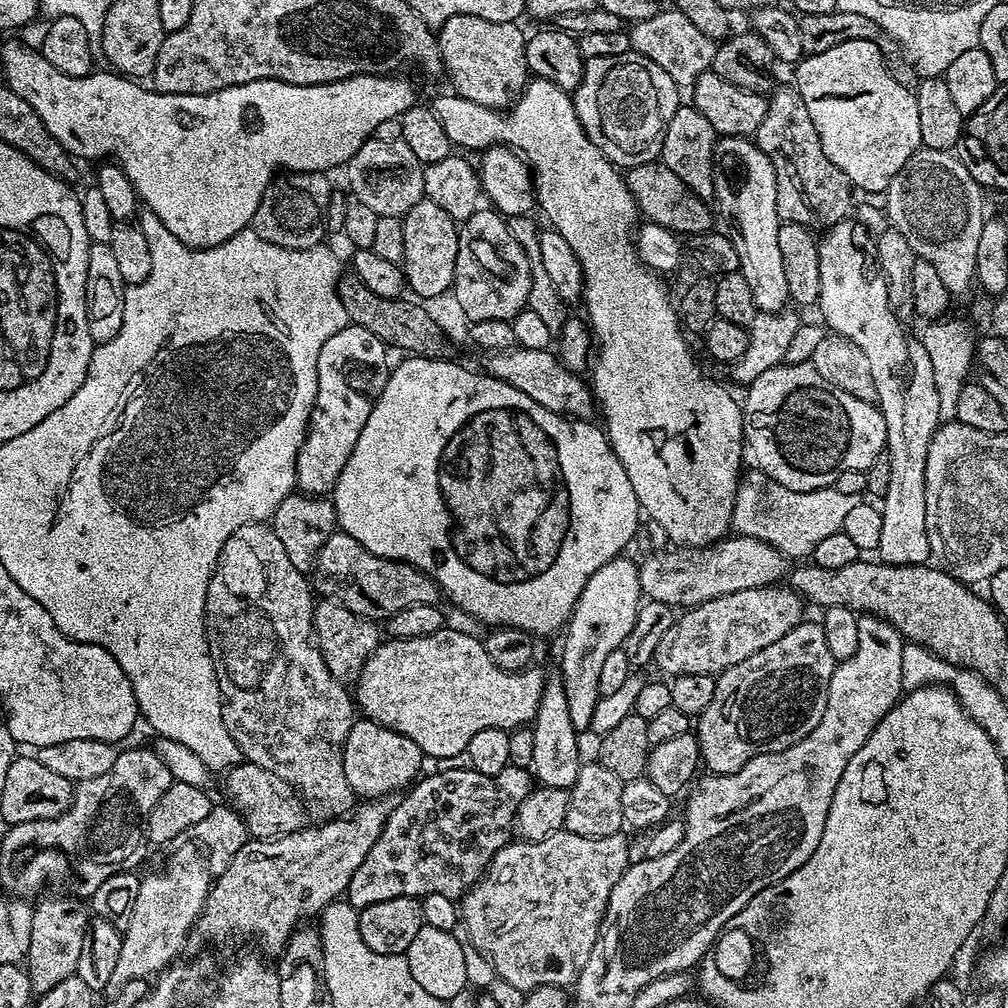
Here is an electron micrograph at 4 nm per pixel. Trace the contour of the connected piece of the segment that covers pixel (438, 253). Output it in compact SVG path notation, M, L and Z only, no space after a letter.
M427 198L416 203L402 218L402 234L406 238L404 255L404 279L413 297L429 302L435 296L451 289L456 283L456 263L458 262L458 221L450 218L442 206Z

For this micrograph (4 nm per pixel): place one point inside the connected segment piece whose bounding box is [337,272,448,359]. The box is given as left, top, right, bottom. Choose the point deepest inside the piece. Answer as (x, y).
(404, 323)

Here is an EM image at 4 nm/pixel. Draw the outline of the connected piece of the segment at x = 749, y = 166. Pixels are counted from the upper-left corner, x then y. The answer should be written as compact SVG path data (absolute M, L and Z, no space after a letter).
M721 136L716 141L712 155L712 173L714 174L714 208L722 219L728 223L726 234L738 250L738 262L742 278L750 285L750 294L761 312L783 312L789 303L786 290L786 274L782 267L782 253L778 247L778 230L781 226L778 214L778 186L774 166L766 154L756 145L755 139L746 136Z

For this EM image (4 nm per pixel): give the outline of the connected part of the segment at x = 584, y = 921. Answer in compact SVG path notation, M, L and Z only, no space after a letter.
M561 830L550 834L550 838L509 842L502 850L498 850L498 854L494 854L494 858L488 864L488 871L481 876L471 892L464 893L462 897L462 927L470 934L470 942L474 942L474 946L478 946L478 950L492 963L497 977L501 981L505 980L510 987L517 988L521 994L533 992L534 989L542 986L564 988L575 985L582 974L582 966L586 966L586 962L590 958L590 950L594 950L594 942L598 938L598 930L604 921L610 894L614 890L614 886L618 886L618 878L622 878L622 874L628 869L630 863L628 840L624 835L623 831L618 831L602 838L586 838L567 830Z

